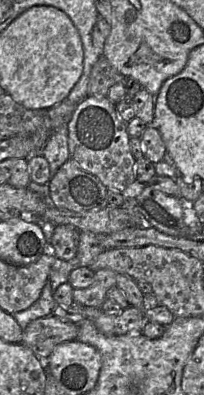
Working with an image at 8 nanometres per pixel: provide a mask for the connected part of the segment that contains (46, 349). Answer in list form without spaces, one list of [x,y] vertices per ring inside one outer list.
[[[49,315],[31,321],[23,329],[21,343],[39,359],[47,359],[57,345],[75,340],[77,334],[76,323]]]

